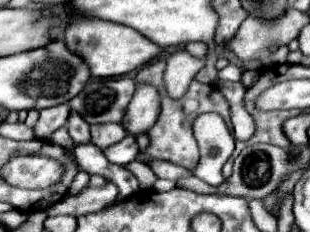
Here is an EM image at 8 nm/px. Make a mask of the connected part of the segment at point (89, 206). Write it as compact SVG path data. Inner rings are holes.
M110 182L104 188L84 188L78 196L66 196L58 204L50 206L46 212L48 216L56 214L70 214L70 216L82 216L90 212L98 212L106 206L110 206L118 198L118 188Z

